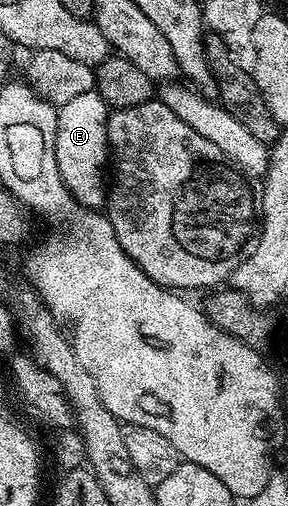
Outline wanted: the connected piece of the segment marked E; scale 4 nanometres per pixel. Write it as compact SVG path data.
M92 90L58 105L55 157L61 178L71 191L71 197L88 210L99 210L106 205L105 169L109 164L107 146L107 118L109 109L98 92Z

